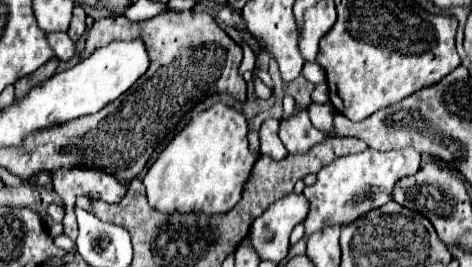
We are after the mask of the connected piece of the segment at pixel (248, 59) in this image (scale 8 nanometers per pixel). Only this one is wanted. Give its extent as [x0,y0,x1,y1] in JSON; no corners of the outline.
[239,45,255,75]

